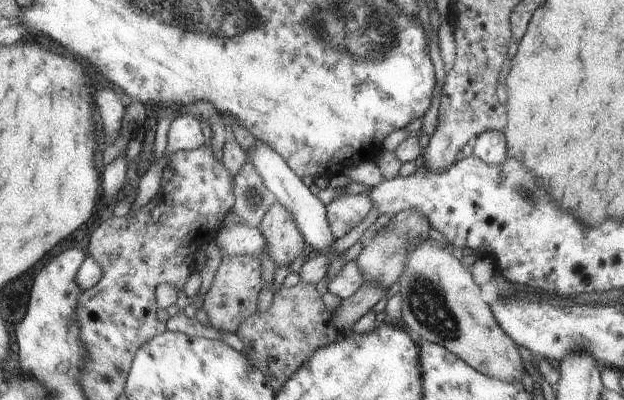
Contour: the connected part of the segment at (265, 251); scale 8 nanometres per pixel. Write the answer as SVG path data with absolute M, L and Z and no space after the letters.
M235 225L235 227L225 227L219 237L217 245L223 247L225 255L249 255L249 257L259 257L261 261L261 279L273 287L273 275L277 269L277 261L271 255L271 245L269 237L261 227L253 225Z

